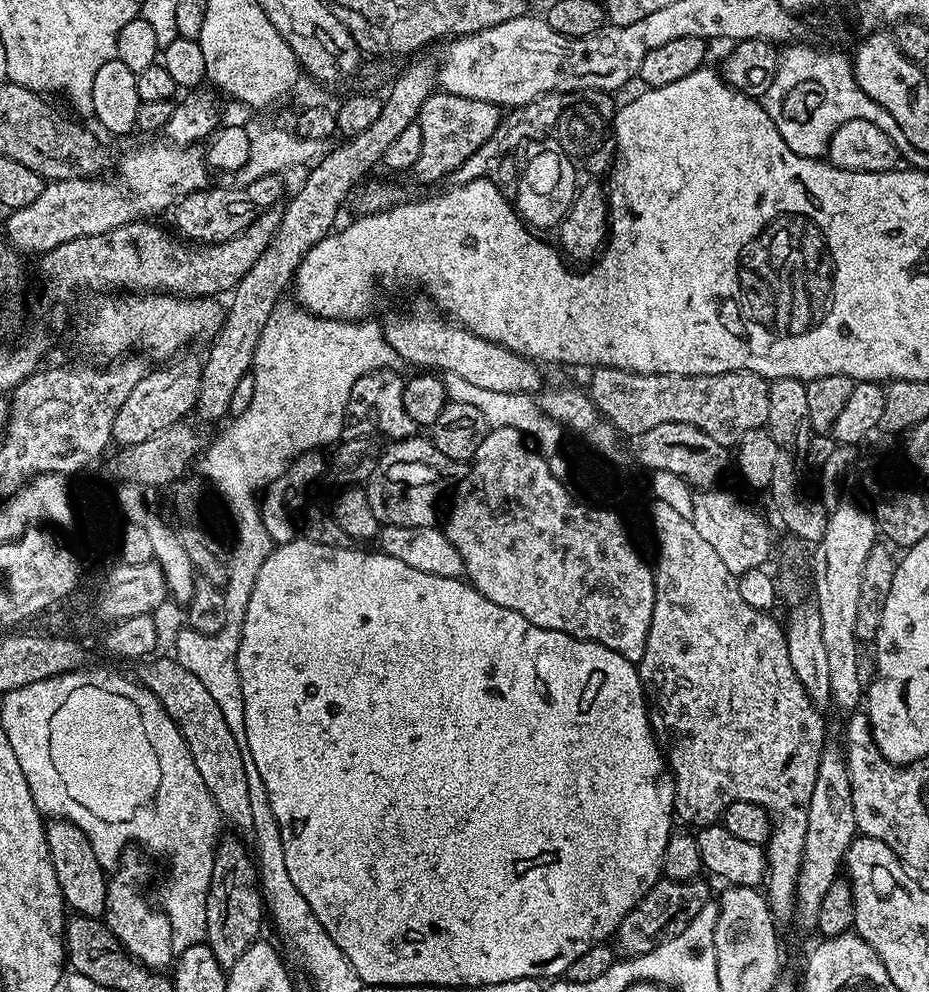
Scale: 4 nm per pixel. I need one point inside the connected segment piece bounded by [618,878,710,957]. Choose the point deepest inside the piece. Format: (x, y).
(668, 907)

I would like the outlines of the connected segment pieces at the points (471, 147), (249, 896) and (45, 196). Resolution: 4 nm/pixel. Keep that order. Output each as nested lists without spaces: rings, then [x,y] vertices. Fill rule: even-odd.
[[[443,90],[433,91],[420,107],[418,123],[422,130],[422,154],[410,170],[420,184],[451,177],[492,134],[498,129],[502,109],[499,104],[478,102],[455,96]]]
[[[225,835],[216,845],[214,874],[210,874],[210,890],[204,903],[206,910],[206,942],[214,950],[214,958],[224,969],[230,969],[250,945],[261,939],[260,927],[266,920],[266,902],[262,897],[258,865],[253,853],[240,840]]]
[[[140,144],[120,160],[120,177],[113,190],[104,178],[79,176],[45,183],[42,194],[30,206],[17,208],[8,220],[7,243],[17,253],[43,254],[74,238],[106,234],[133,220],[152,218],[155,212],[171,209],[188,192],[197,192],[209,183],[206,152],[197,144]]]

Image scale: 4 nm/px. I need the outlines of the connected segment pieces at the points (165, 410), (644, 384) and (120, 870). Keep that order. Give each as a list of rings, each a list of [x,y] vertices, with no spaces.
[[[184,350],[171,357],[167,362],[153,367],[134,390],[130,390],[130,395],[126,397],[126,402],[114,414],[114,426],[112,427],[113,441],[120,446],[146,442],[146,438],[154,438],[166,426],[174,426],[185,419],[187,412],[191,413],[199,397],[198,386],[200,385],[200,375],[204,370],[201,357],[196,357],[194,353]]]
[[[597,367],[595,371],[592,381],[586,384],[586,391],[600,415],[616,429],[617,433],[628,438],[651,430],[654,426],[662,426],[662,422],[686,422],[690,426],[698,427],[704,434],[709,434],[719,445],[730,448],[739,442],[746,430],[762,428],[768,423],[769,381],[753,372],[722,372],[719,376],[671,376],[638,374],[621,368]]]
[[[132,850],[125,851],[108,881],[108,893],[104,899],[102,919],[129,956],[133,956],[135,960],[139,960],[148,968],[164,970],[167,969],[167,964],[169,967],[174,960],[172,927],[163,911],[144,897],[144,892],[140,887],[147,880],[148,868],[144,865],[143,858],[135,856]]]

